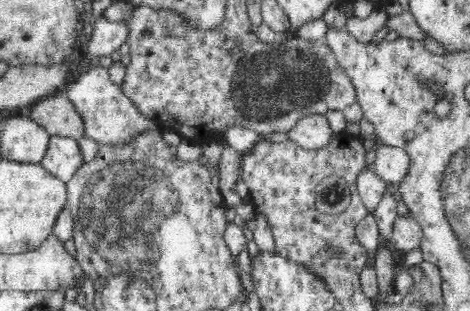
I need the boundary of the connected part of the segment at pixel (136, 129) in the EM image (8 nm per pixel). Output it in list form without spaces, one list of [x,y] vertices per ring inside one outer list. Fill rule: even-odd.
[[[93,65],[80,73],[76,81],[67,83],[68,99],[75,105],[85,125],[85,136],[99,144],[122,145],[130,143],[138,134],[146,130],[160,129],[154,120],[142,115],[134,102],[126,97],[121,86],[116,85],[108,74],[108,69]]]

